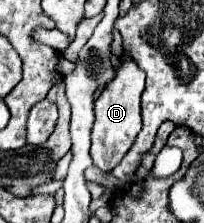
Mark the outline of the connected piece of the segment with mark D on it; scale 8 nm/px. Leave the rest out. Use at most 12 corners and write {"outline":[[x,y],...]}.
{"outline":[[123,55],[95,101],[91,159],[111,171],[141,131],[145,75]]}

